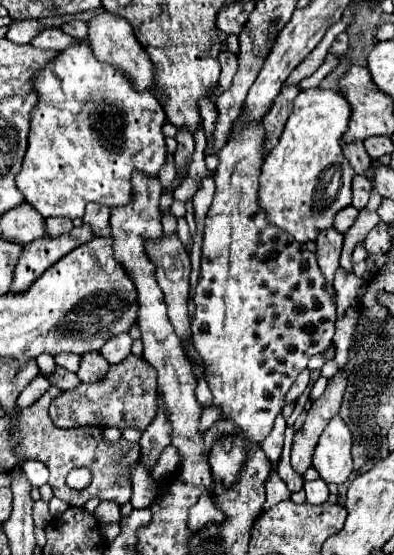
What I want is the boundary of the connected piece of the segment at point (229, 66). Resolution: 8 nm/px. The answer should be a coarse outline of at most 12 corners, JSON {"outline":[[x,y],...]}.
{"outline":[[231,51],[219,53],[219,87],[227,91],[237,73],[237,57]]}

